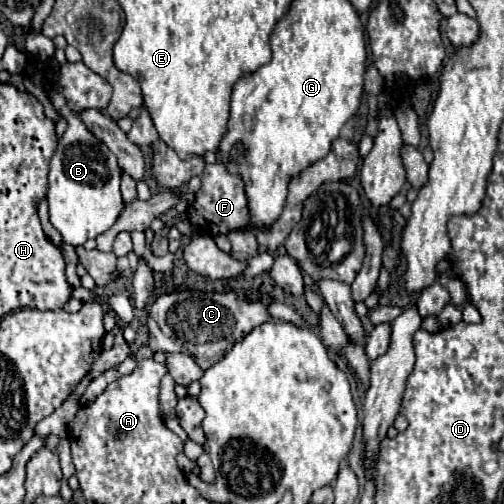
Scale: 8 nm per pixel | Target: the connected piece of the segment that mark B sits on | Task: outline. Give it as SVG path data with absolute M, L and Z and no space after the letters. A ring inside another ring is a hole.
M57 59L45 61L49 75L53 77L53 107L57 113L63 115L67 121L67 131L59 139L57 151L51 157L51 169L49 169L49 221L51 225L61 233L63 243L69 243L73 247L83 245L87 239L95 239L97 235L105 233L113 227L117 221L123 199L119 191L119 163L117 157L77 119L77 115L69 109L65 97L57 91L57 79L59 79L59 63Z

